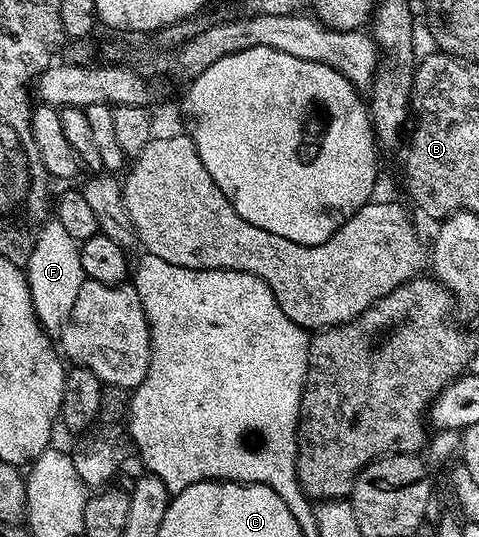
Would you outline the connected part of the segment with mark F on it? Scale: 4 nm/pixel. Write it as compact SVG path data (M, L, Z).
M49 217L41 229L36 230L25 272L34 311L41 327L49 333L58 332L69 320L71 309L74 308L86 277L79 241L71 237L71 233L55 217Z

